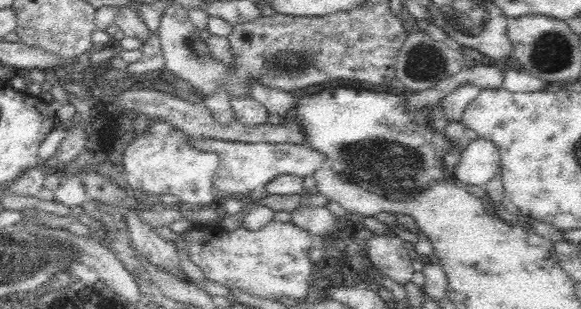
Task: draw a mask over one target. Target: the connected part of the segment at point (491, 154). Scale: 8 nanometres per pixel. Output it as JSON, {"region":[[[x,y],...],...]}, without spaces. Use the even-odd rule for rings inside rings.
{"region":[[[478,137],[465,142],[459,162],[451,170],[451,178],[458,179],[465,187],[483,187],[500,172],[500,166],[498,147],[492,141]]]}

